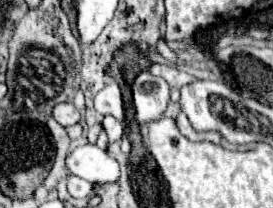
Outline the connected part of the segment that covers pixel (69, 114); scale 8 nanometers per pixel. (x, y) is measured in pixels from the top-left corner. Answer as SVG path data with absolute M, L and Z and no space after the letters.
M58 104L54 108L54 118L62 126L72 126L72 124L78 124L80 122L80 112L72 104Z

